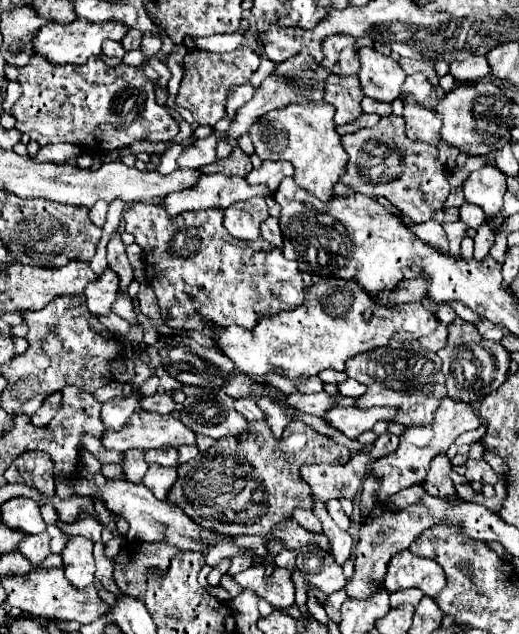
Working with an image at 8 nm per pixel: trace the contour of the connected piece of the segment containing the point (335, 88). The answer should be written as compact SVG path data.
M329 76L323 98L335 106L335 124L349 124L361 116L361 98L365 96L357 76Z

